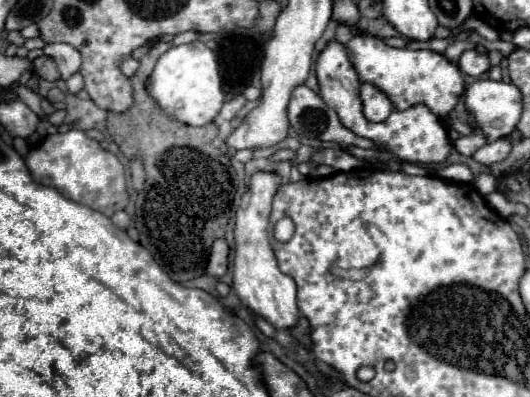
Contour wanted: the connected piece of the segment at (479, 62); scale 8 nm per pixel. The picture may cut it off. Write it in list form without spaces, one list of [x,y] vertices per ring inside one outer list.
[[[465,51],[459,59],[459,69],[471,77],[479,77],[489,69],[489,59],[477,51]]]

